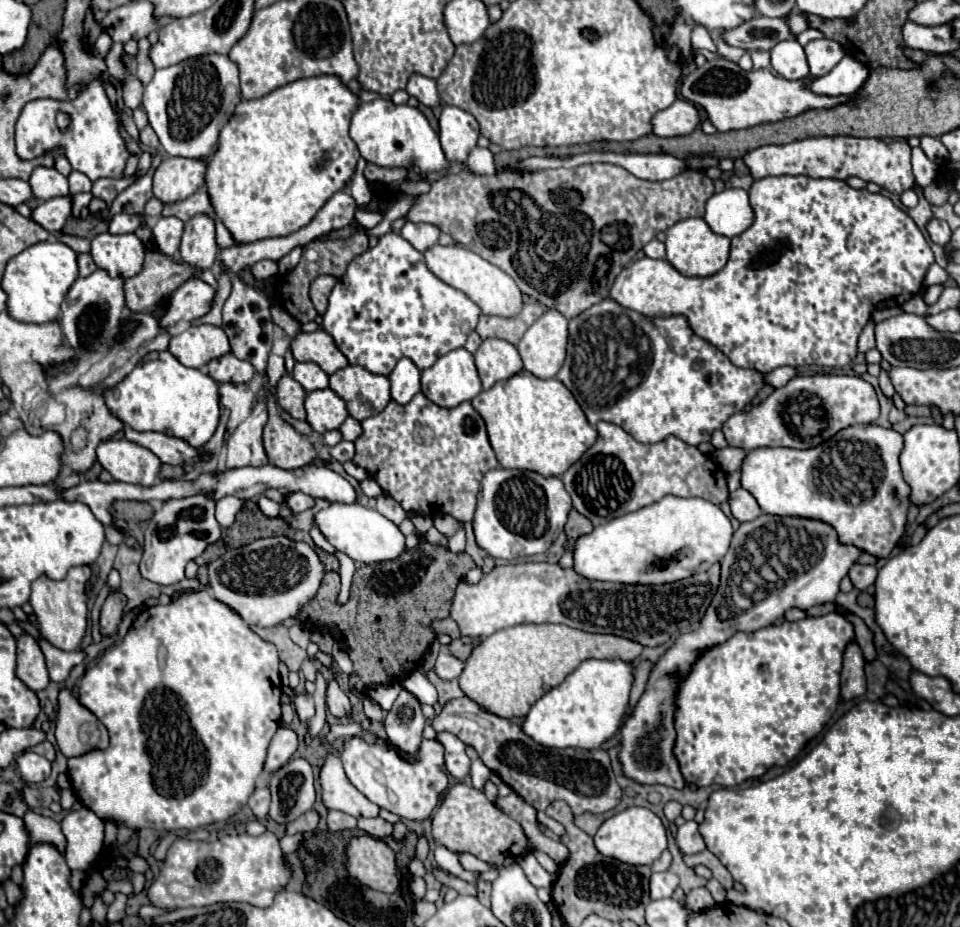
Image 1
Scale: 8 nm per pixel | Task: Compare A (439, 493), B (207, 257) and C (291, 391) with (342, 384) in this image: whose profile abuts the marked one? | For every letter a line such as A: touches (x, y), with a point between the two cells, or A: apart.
A: touches (378, 413)
B: apart
C: apart

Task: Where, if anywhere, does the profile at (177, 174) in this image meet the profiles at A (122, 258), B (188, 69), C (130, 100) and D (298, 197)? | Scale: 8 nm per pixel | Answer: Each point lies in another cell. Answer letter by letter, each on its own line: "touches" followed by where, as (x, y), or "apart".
A: apart
B: touches (186, 157)
C: apart
D: touches (205, 172)

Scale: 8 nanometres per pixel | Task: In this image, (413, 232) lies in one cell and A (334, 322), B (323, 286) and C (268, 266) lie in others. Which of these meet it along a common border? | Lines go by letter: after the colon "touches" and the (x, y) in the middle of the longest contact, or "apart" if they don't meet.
A: touches (410, 243)
B: apart
C: apart

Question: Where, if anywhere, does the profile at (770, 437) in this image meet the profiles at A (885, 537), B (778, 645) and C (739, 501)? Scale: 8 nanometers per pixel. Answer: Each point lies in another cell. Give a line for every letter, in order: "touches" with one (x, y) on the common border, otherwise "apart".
A: touches (814, 445)
B: apart
C: apart

